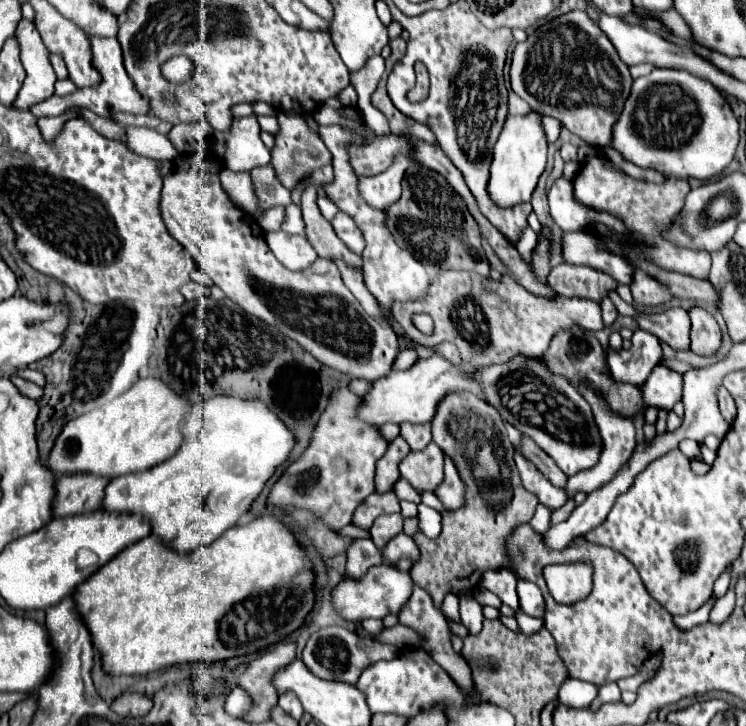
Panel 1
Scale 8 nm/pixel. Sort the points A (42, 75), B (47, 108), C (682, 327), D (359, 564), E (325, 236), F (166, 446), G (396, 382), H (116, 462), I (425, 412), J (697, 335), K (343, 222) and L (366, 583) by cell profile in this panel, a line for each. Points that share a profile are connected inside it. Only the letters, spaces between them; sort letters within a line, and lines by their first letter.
A
B
C
D
E
F H
G I
J
K
L

